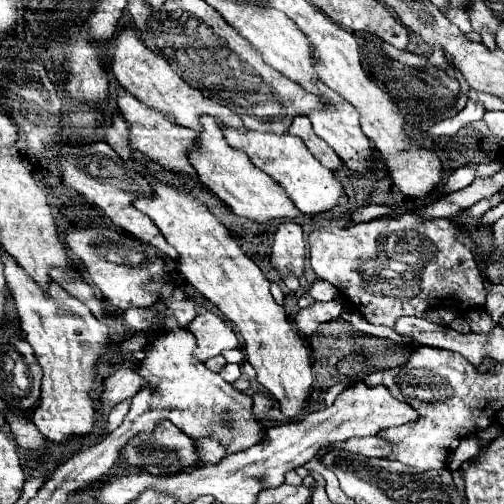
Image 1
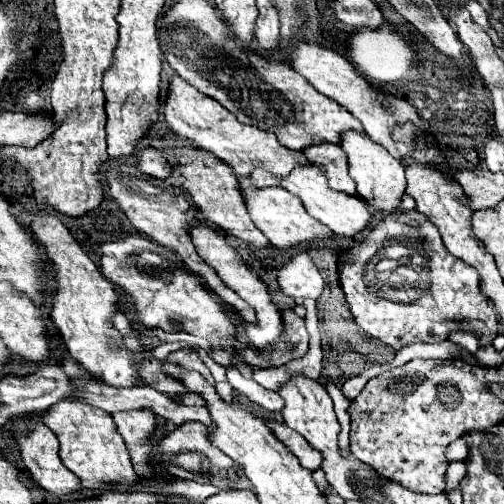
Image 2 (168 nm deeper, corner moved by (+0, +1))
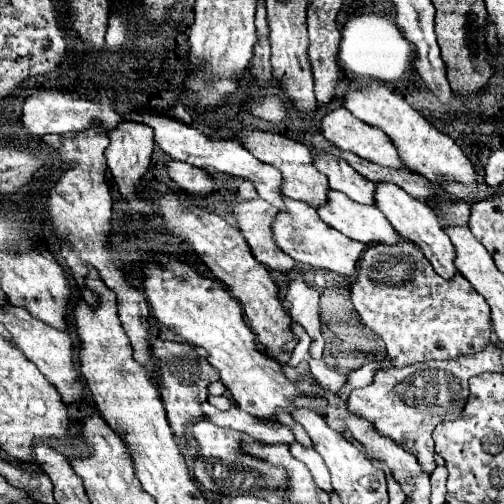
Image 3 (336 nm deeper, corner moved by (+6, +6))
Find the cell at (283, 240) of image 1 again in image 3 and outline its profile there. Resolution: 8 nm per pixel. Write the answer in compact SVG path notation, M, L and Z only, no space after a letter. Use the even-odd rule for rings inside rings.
M298 274L294 280L288 282L286 292L286 304L290 306L290 316L294 322L302 324L302 328L308 332L312 344L310 344L310 356L316 360L322 360L324 350L324 338L320 334L320 316L318 316L318 298L320 294L306 284L304 274Z

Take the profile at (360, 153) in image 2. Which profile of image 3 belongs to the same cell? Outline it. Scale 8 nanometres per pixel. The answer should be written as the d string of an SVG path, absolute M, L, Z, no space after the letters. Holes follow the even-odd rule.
M374 184L374 186L376 186L374 206L380 208L380 212L394 226L394 230L400 236L408 238L410 242L414 242L416 246L420 246L422 252L424 252L424 256L432 262L434 270L442 278L452 278L456 274L456 266L454 266L454 246L452 246L450 238L446 236L446 232L442 230L442 226L438 224L434 210L430 206L426 206L422 200L416 200L416 198L408 196L408 192L404 192L396 184Z

